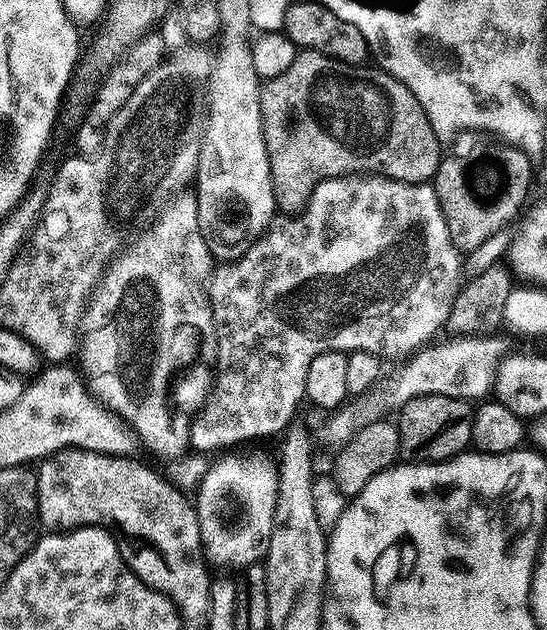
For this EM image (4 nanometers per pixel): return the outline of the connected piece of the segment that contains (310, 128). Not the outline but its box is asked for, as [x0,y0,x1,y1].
[259,50,441,213]

